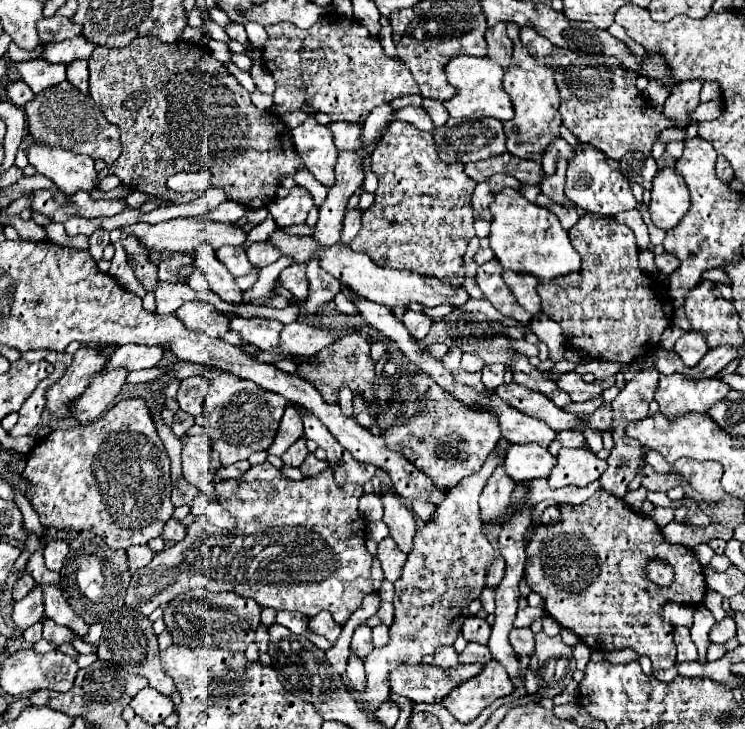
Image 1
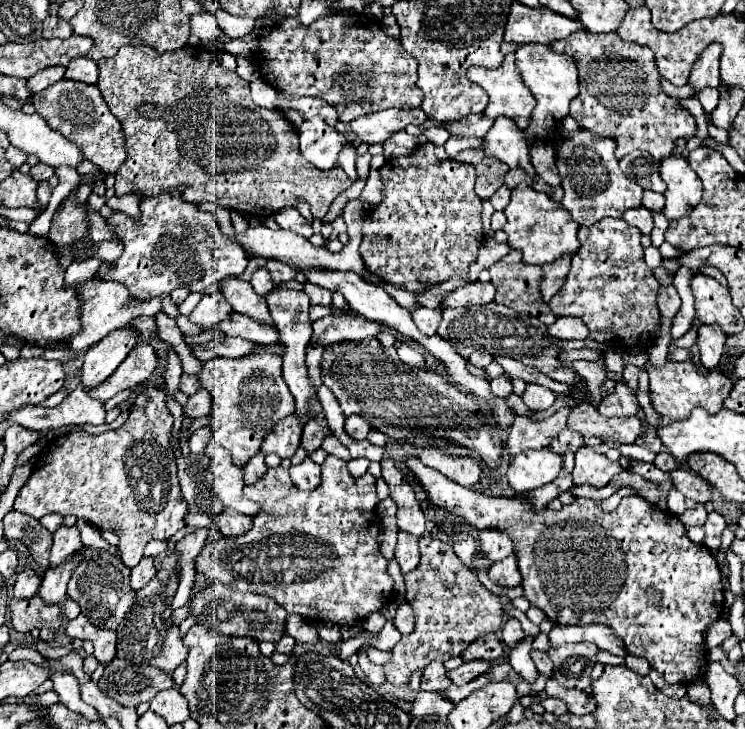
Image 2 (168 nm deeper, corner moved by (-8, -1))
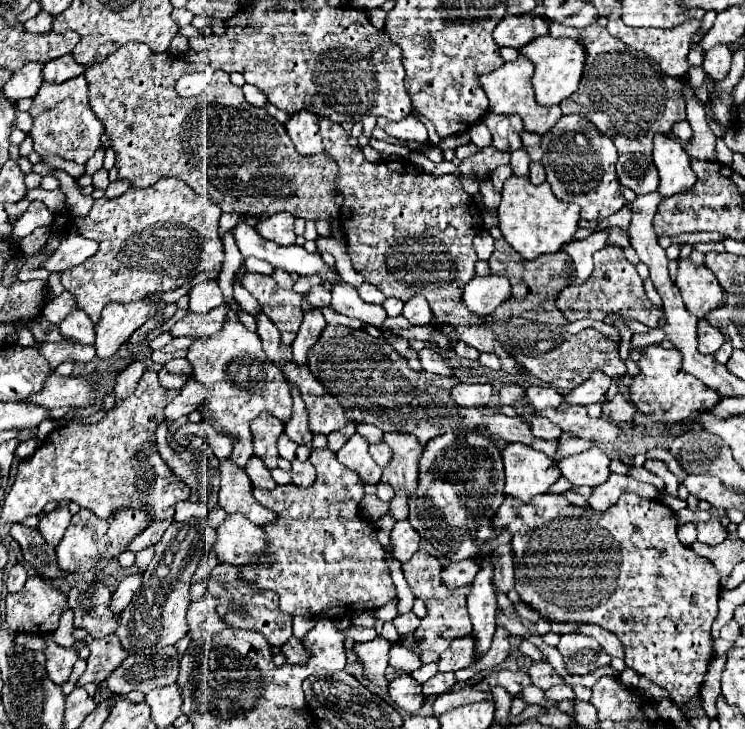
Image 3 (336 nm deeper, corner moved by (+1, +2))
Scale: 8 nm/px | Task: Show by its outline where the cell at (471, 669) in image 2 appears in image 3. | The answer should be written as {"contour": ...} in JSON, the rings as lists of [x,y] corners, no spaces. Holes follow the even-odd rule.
{"contour":[[[437,673],[427,683],[423,683],[423,693],[425,693],[425,697],[447,693],[455,687],[455,683],[457,683],[455,673]]]}

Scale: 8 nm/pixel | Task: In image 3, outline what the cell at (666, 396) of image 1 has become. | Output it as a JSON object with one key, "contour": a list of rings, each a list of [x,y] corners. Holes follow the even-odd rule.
{"contour":[[[647,347],[643,349],[643,357],[637,361],[641,373],[633,379],[629,387],[629,395],[637,411],[651,417],[657,423],[679,423],[689,419],[697,411],[709,411],[719,403],[719,391],[703,385],[703,381],[691,377],[681,369],[681,357],[677,349],[663,347]]]}

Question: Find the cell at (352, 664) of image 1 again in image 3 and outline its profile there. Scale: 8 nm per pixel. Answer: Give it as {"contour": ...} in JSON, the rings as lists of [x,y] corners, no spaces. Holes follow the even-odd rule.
{"contour":[[[377,636],[374,640],[367,641],[367,643],[355,643],[353,645],[353,651],[361,661],[363,675],[371,683],[375,683],[381,691],[387,691],[387,687],[389,687],[389,681],[385,677],[385,669],[389,665],[387,661],[389,661],[388,653],[391,644],[384,637]]]}

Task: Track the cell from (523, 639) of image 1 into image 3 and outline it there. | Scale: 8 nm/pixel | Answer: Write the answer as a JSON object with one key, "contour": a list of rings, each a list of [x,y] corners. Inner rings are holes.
{"contour":[[[535,661],[527,673],[531,677],[531,683],[539,689],[549,689],[553,685],[565,685],[565,679],[547,661]]]}

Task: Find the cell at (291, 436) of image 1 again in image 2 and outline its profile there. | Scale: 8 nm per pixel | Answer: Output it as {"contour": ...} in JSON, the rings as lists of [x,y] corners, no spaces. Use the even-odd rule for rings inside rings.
{"contour":[[[288,416],[266,432],[262,440],[262,452],[278,454],[280,458],[292,458],[292,454],[300,446],[300,438],[302,438],[302,424],[296,422],[296,416]]]}

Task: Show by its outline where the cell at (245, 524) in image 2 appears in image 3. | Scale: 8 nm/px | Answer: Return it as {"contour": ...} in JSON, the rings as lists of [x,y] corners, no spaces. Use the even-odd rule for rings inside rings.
{"contour":[[[233,513],[217,527],[215,553],[219,563],[245,565],[259,557],[259,563],[267,563],[269,559],[263,555],[265,549],[265,533],[261,527],[251,525],[247,517]]]}

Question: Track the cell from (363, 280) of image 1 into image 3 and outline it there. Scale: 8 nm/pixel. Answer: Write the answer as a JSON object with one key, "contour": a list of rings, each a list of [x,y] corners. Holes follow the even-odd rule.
{"contour":[[[487,275],[487,277],[473,277],[465,285],[461,303],[473,313],[489,315],[509,297],[511,297],[511,285],[507,277]]]}

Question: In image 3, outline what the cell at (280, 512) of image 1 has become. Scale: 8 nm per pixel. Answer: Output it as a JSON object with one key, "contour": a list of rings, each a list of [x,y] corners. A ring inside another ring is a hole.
{"contour":[[[313,449],[311,453],[311,459],[309,459],[317,471],[317,479],[311,487],[307,489],[299,489],[297,485],[289,483],[289,485],[277,485],[275,489],[259,489],[259,487],[253,487],[253,497],[267,509],[271,509],[275,513],[275,521],[273,525],[263,525],[261,529],[267,533],[267,557],[271,557],[269,563],[263,563],[263,567],[259,567],[259,563],[247,563],[247,565],[239,565],[237,569],[241,571],[241,581],[247,581],[259,589],[271,589],[279,595],[281,599],[281,611],[287,613],[287,615],[305,615],[305,617],[329,617],[329,619],[341,619],[357,609],[379,609],[383,607],[387,601],[391,601],[395,597],[395,585],[391,581],[391,575],[389,575],[389,569],[387,569],[387,563],[383,561],[385,559],[385,549],[381,547],[381,543],[377,541],[375,537],[375,529],[373,529],[373,523],[369,523],[367,519],[363,519],[359,515],[359,501],[363,499],[365,495],[365,483],[359,479],[359,475],[351,469],[347,469],[345,465],[341,465],[335,457],[335,453],[331,449]]]}

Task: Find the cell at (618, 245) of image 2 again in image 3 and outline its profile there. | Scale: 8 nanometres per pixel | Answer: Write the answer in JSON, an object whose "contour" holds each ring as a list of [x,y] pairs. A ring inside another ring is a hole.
{"contour":[[[607,245],[605,249],[597,251],[595,257],[595,271],[591,273],[589,281],[577,287],[567,287],[561,291],[559,295],[559,309],[561,313],[569,319],[569,321],[577,321],[577,319],[595,319],[595,321],[603,321],[605,315],[609,311],[619,311],[623,315],[627,315],[629,319],[637,319],[647,327],[657,327],[657,317],[659,311],[657,307],[647,299],[645,289],[643,289],[643,281],[635,271],[635,265],[627,261],[627,257],[623,255],[623,249],[619,245]]]}

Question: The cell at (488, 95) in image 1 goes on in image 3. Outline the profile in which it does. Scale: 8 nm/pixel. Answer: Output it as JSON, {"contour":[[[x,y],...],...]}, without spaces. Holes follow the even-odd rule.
{"contour":[[[519,55],[517,61],[503,63],[493,73],[485,73],[483,77],[479,77],[479,83],[481,83],[483,91],[487,93],[491,113],[505,113],[505,115],[515,113],[523,119],[525,131],[545,135],[561,119],[563,113],[561,113],[559,107],[541,107],[541,105],[535,103],[535,93],[533,93],[533,87],[531,87],[531,75],[533,75],[531,61],[523,61],[523,57]]]}

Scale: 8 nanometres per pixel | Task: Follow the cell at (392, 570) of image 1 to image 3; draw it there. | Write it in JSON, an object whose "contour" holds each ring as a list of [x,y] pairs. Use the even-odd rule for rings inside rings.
{"contour":[[[407,519],[397,521],[391,531],[393,559],[397,559],[399,563],[407,563],[417,549],[419,549],[419,533],[411,527],[411,523]]]}

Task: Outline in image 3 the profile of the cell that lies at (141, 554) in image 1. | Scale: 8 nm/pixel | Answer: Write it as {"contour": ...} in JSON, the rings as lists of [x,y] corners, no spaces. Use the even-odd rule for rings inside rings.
{"contour":[[[135,573],[135,575],[127,575],[115,589],[113,593],[113,599],[111,599],[111,611],[113,613],[121,613],[127,603],[131,601],[133,593],[137,591],[137,587],[141,585],[141,573]]]}

